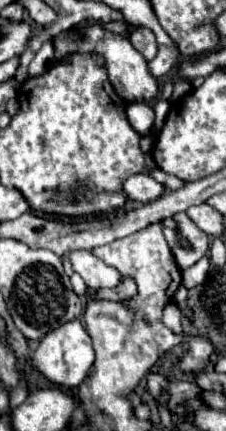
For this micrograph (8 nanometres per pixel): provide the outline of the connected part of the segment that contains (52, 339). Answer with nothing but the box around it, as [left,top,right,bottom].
[31,320,95,386]

